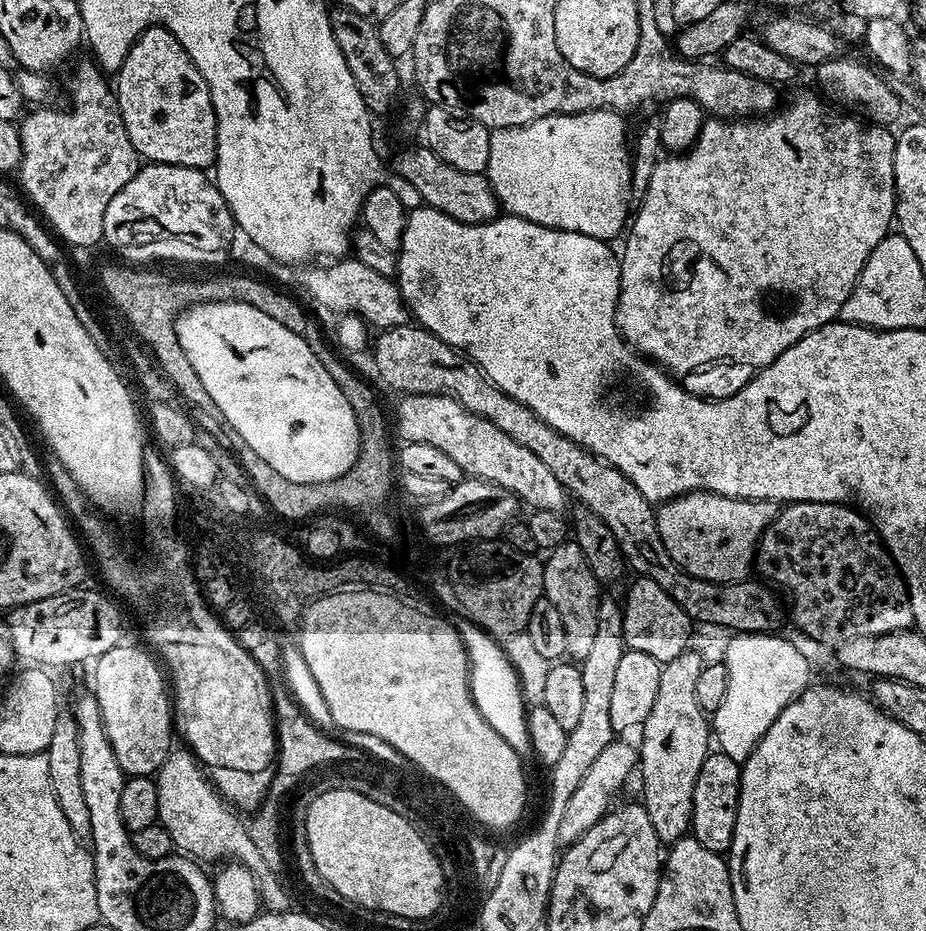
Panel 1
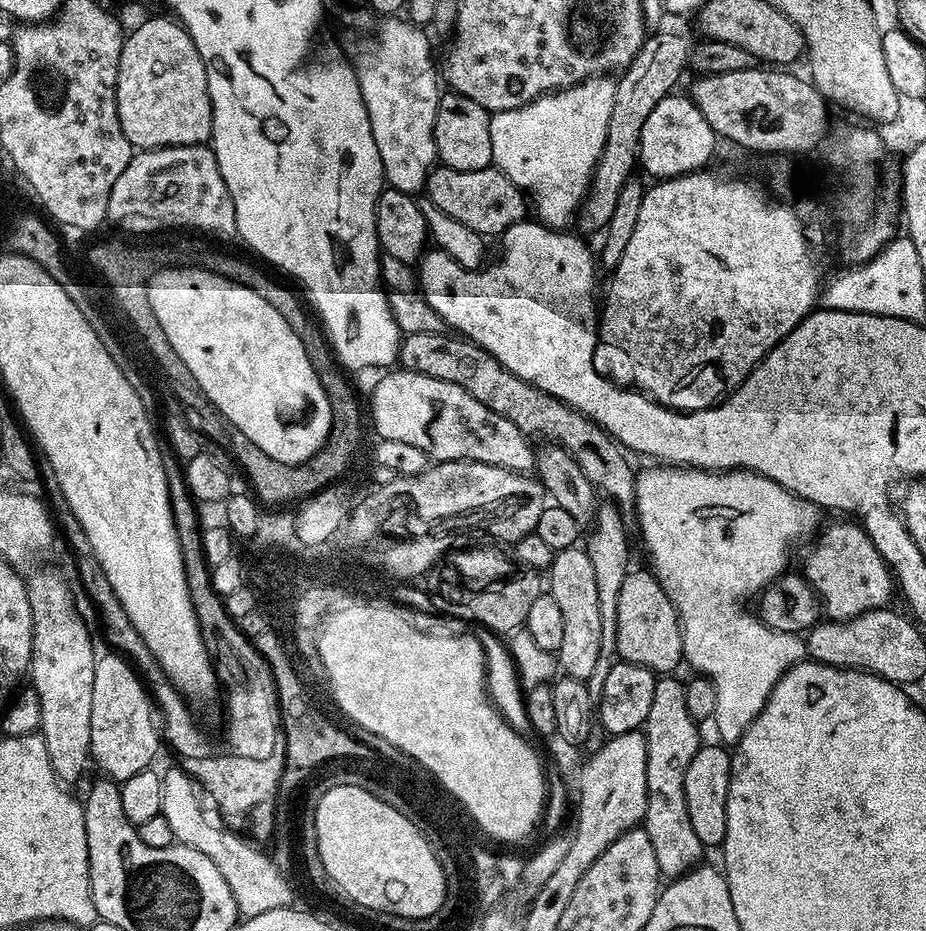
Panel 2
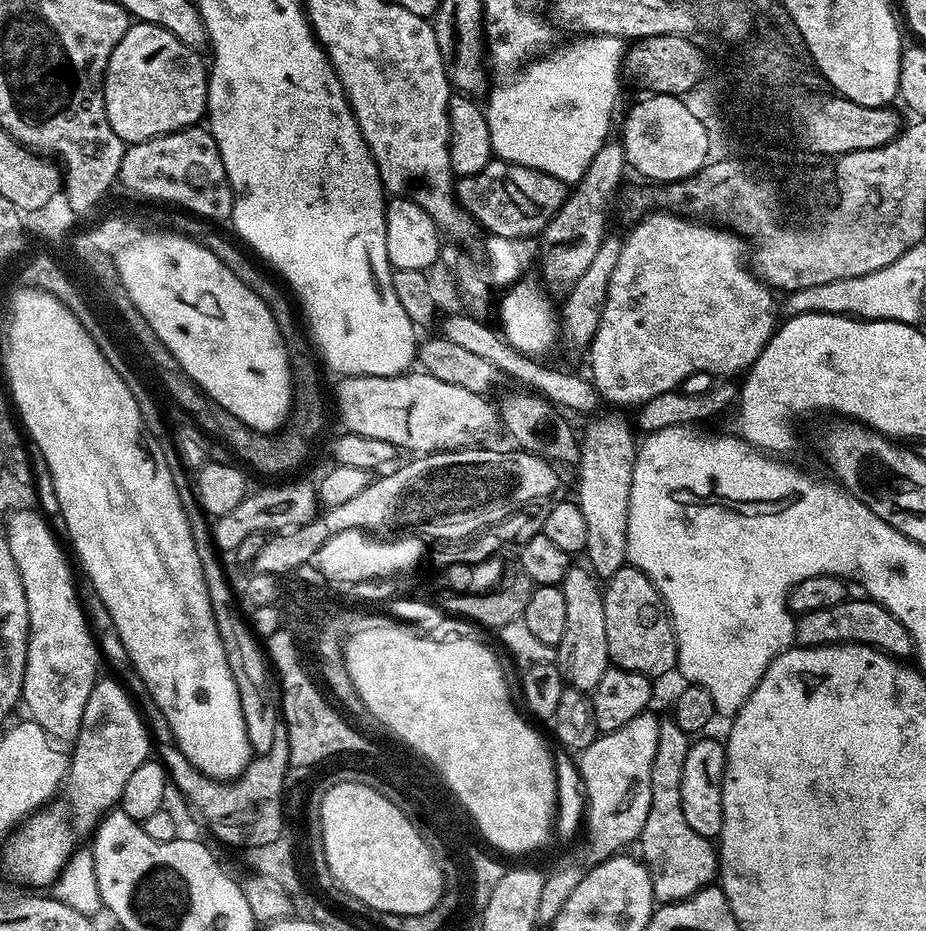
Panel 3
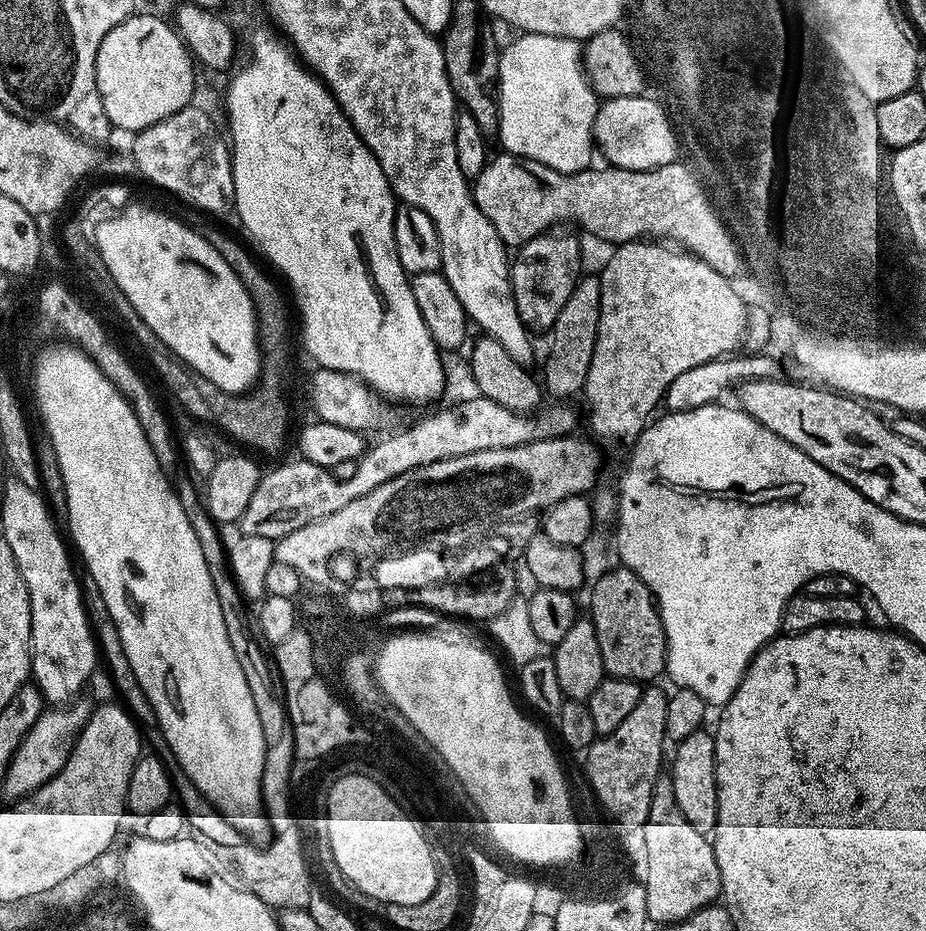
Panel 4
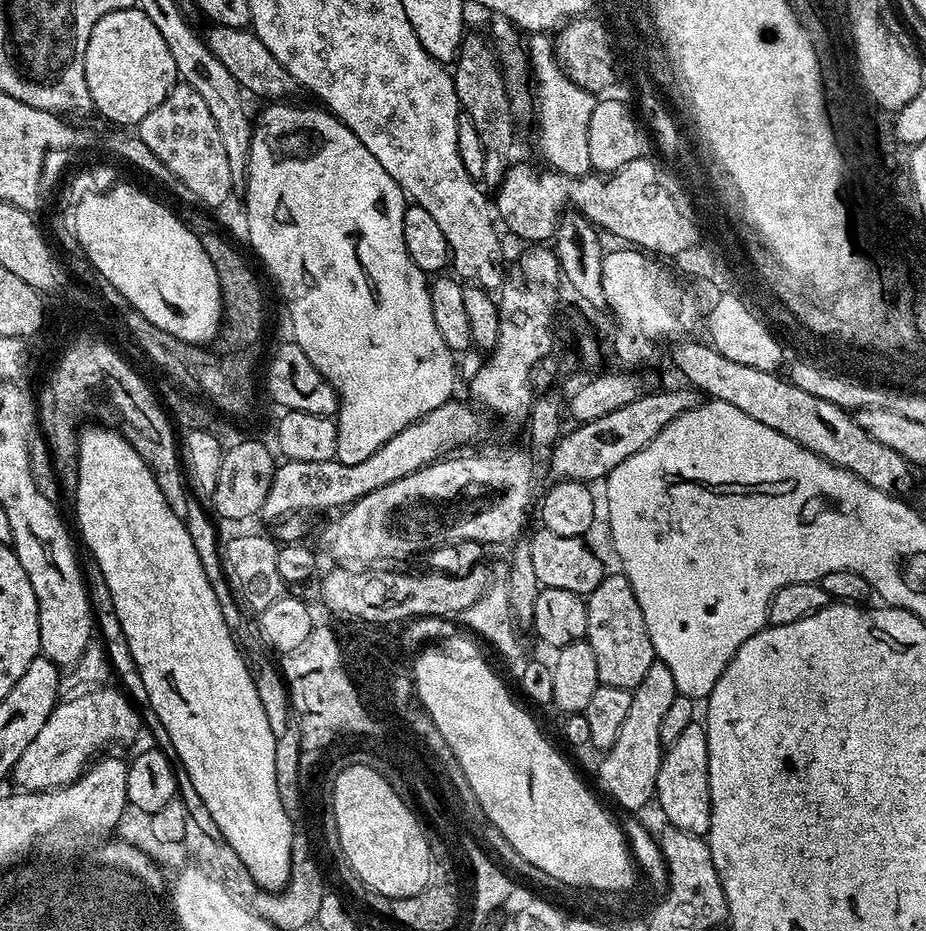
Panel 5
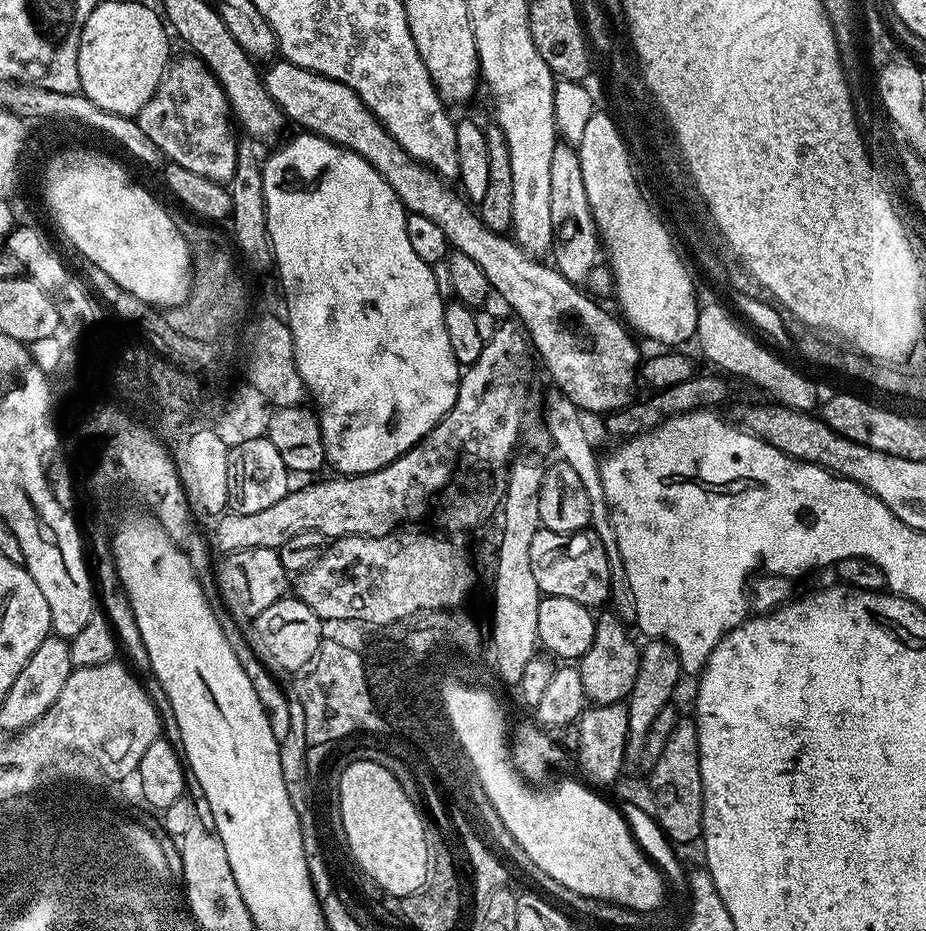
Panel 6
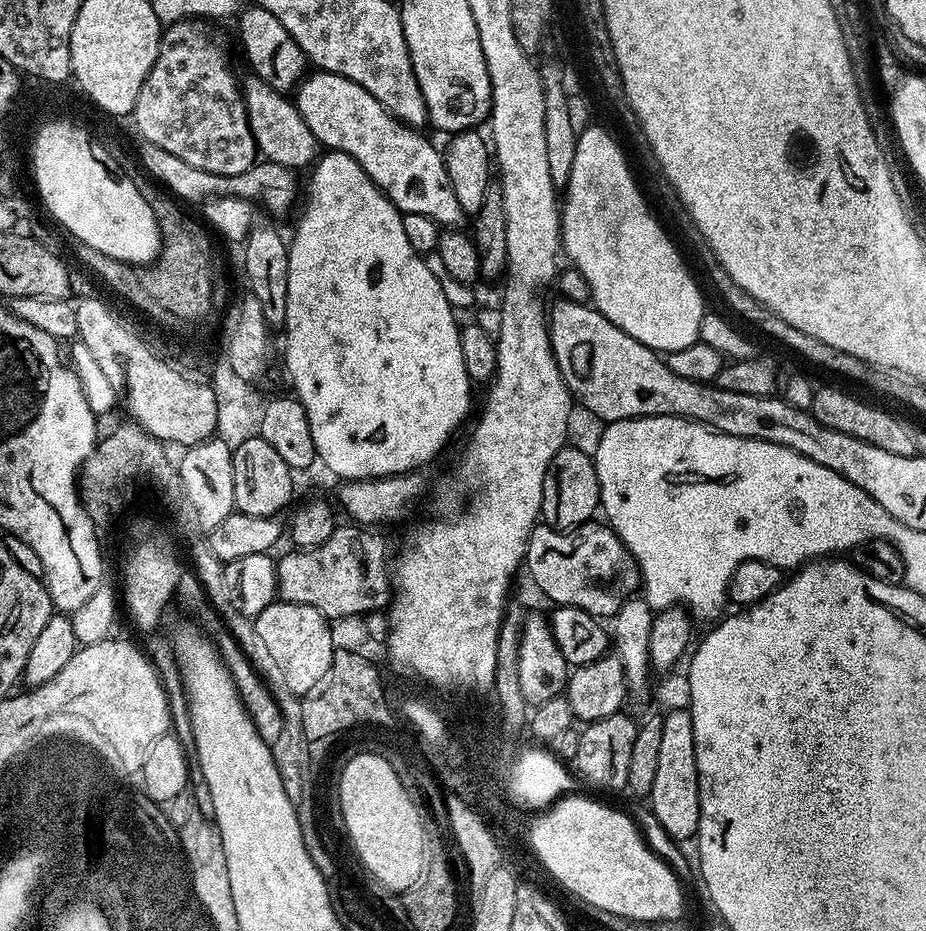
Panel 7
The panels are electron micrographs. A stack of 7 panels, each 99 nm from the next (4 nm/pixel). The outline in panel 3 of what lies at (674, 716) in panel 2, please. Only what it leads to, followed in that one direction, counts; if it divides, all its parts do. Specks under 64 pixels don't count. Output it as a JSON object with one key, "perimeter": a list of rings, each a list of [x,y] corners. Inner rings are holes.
{"perimeter":[[[660,720],[658,730],[658,748],[654,755],[653,770],[650,775],[650,814],[646,814],[646,826],[642,826],[642,834],[638,841],[639,855],[648,866],[652,875],[652,895],[660,904],[672,904],[676,900],[690,898],[699,888],[709,887],[718,876],[718,852],[709,837],[697,834],[686,823],[686,814],[682,814],[682,762],[686,762],[689,733],[683,732],[675,720]]]}

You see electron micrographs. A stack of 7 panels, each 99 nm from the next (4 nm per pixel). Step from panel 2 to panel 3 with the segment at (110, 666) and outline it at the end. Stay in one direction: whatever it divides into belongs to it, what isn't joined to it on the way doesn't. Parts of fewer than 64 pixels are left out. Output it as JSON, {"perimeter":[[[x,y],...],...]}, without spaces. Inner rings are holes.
{"perimeter":[[[97,679],[90,698],[86,698],[82,728],[71,745],[66,787],[62,792],[78,831],[91,833],[100,823],[100,817],[123,801],[130,774],[150,758],[148,736],[150,729],[141,709],[123,683],[119,679]]]}

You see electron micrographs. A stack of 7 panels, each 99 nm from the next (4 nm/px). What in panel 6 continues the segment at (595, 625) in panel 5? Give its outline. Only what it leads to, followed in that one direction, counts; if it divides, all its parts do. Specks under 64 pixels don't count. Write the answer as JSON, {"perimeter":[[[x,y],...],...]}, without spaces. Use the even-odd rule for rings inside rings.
{"perimeter":[[[603,612],[599,613],[596,622],[594,642],[590,650],[580,657],[578,667],[582,674],[582,690],[592,704],[618,704],[627,701],[634,687],[641,649],[632,641],[631,634],[624,629],[618,617]]]}

